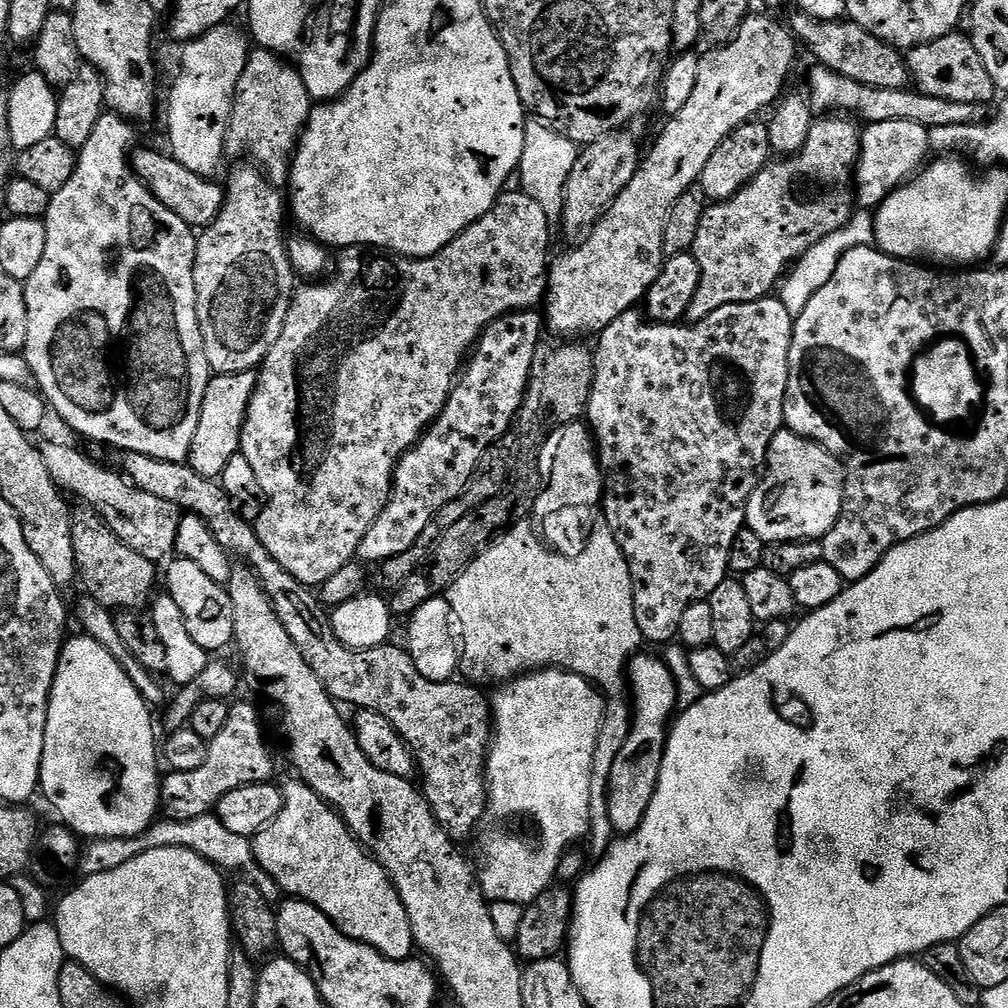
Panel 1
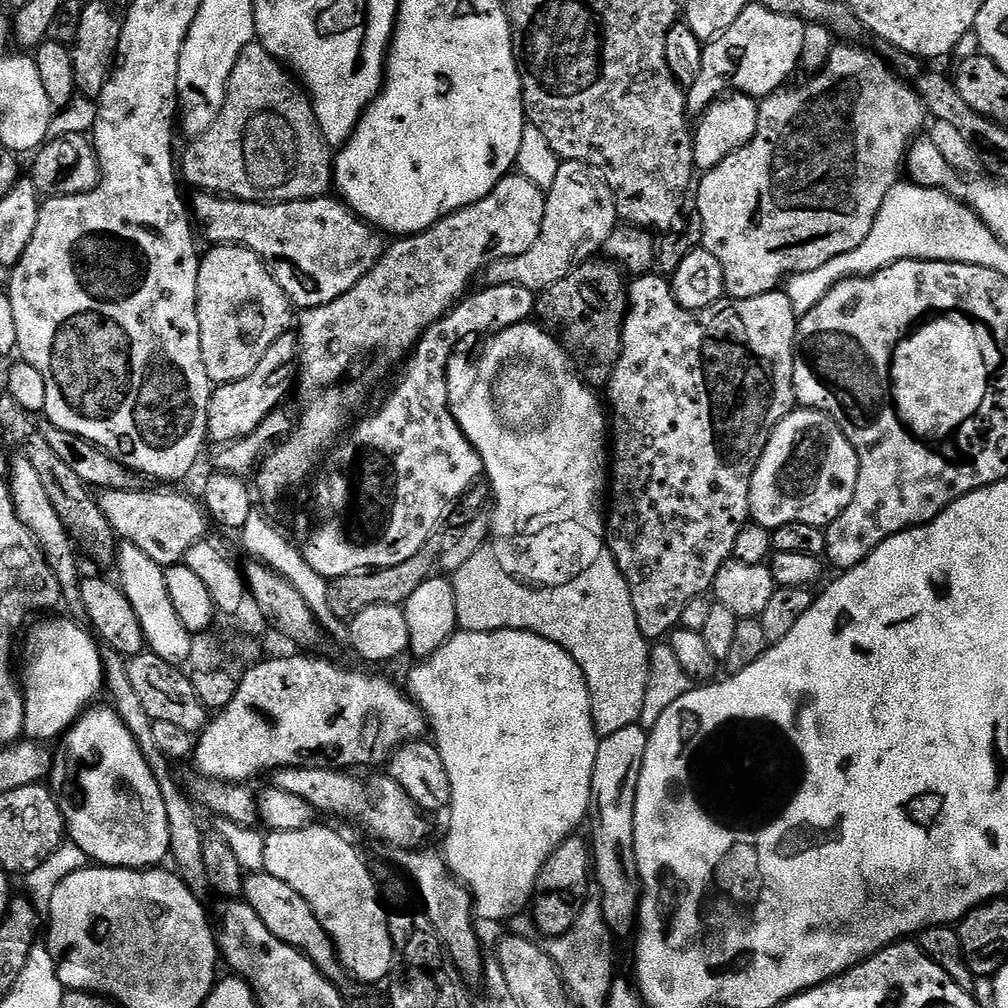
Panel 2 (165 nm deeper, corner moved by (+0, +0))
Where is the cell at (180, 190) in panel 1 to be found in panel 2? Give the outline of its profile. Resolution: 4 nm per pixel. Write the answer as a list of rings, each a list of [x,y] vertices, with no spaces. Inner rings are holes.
[[[196,194],[196,197],[190,200],[190,212],[194,217],[195,223],[198,225],[199,231],[200,228],[204,231],[204,236],[209,240],[207,242],[209,245],[219,246],[221,244],[234,244],[241,248],[249,248],[251,252],[258,254],[261,260],[270,262],[272,277],[278,282],[278,286],[282,286],[282,290],[288,296],[288,299],[292,301],[293,305],[300,310],[305,308],[317,308],[323,304],[329,304],[330,302],[334,302],[342,294],[349,292],[349,290],[380,261],[380,256],[386,247],[385,237],[381,235],[377,229],[367,224],[366,221],[361,220],[343,200],[339,198],[329,198],[328,196],[318,196],[315,200],[257,202],[255,200],[233,200],[215,194]]]

